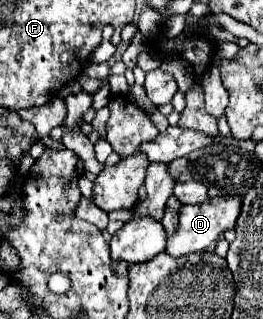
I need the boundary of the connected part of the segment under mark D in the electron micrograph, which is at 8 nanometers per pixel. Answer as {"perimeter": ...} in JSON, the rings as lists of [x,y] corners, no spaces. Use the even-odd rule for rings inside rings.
{"perimeter":[[[232,194],[208,198],[202,204],[184,204],[180,208],[180,226],[178,226],[178,232],[172,238],[168,238],[166,252],[170,256],[178,258],[178,256],[190,254],[190,252],[202,252],[202,250],[206,250],[208,246],[212,246],[214,242],[218,242],[218,238],[224,232],[234,230],[236,220],[240,216],[240,210],[242,210],[242,198],[240,196],[232,196]]]}

